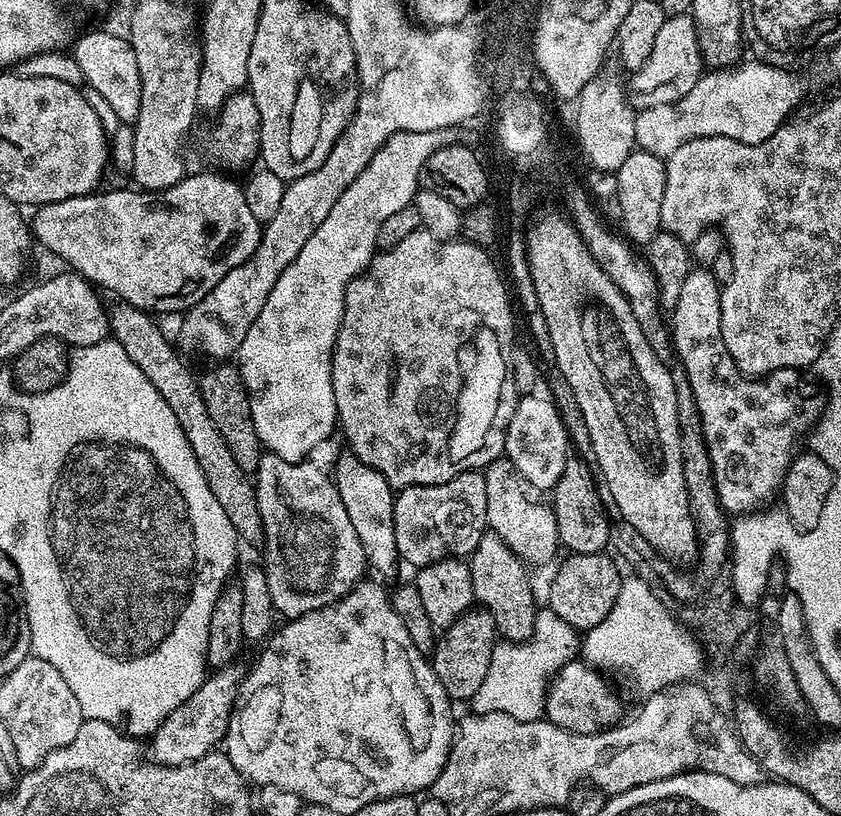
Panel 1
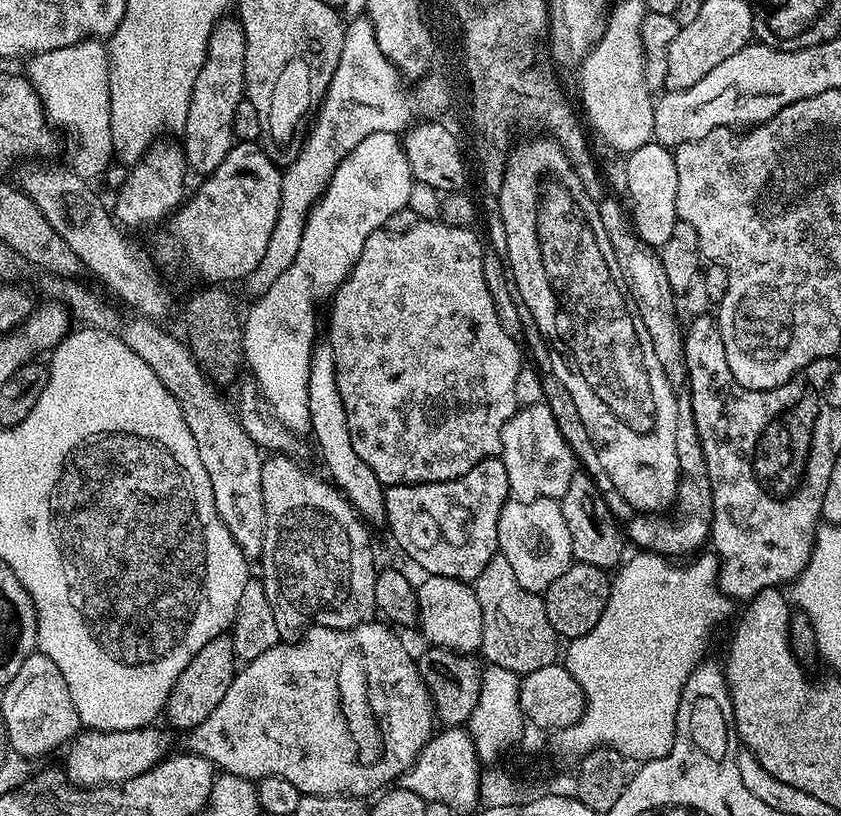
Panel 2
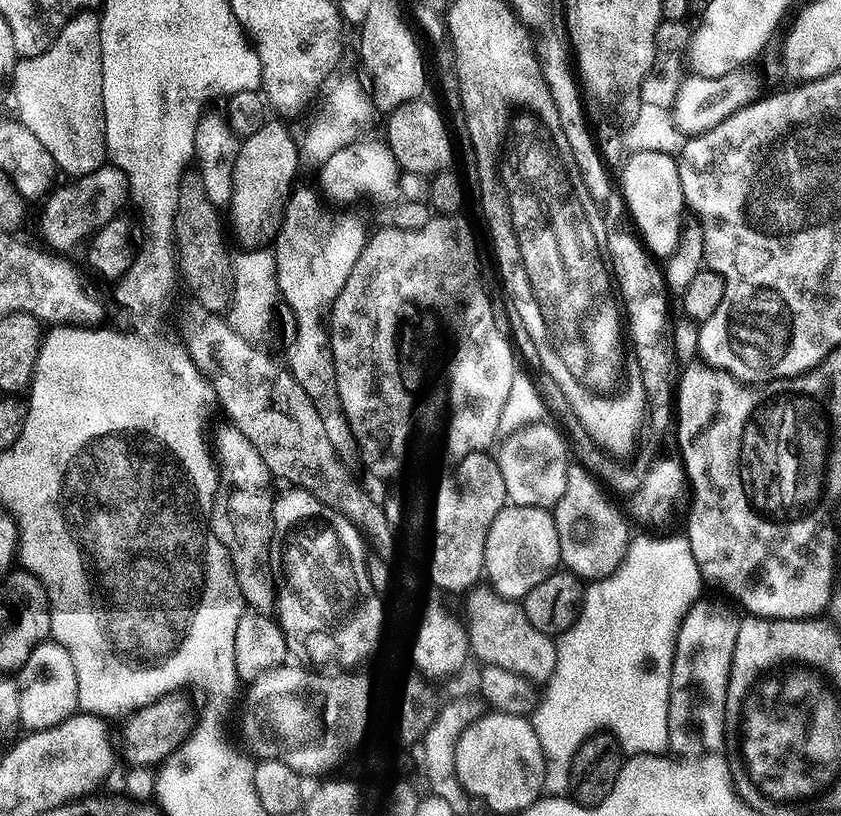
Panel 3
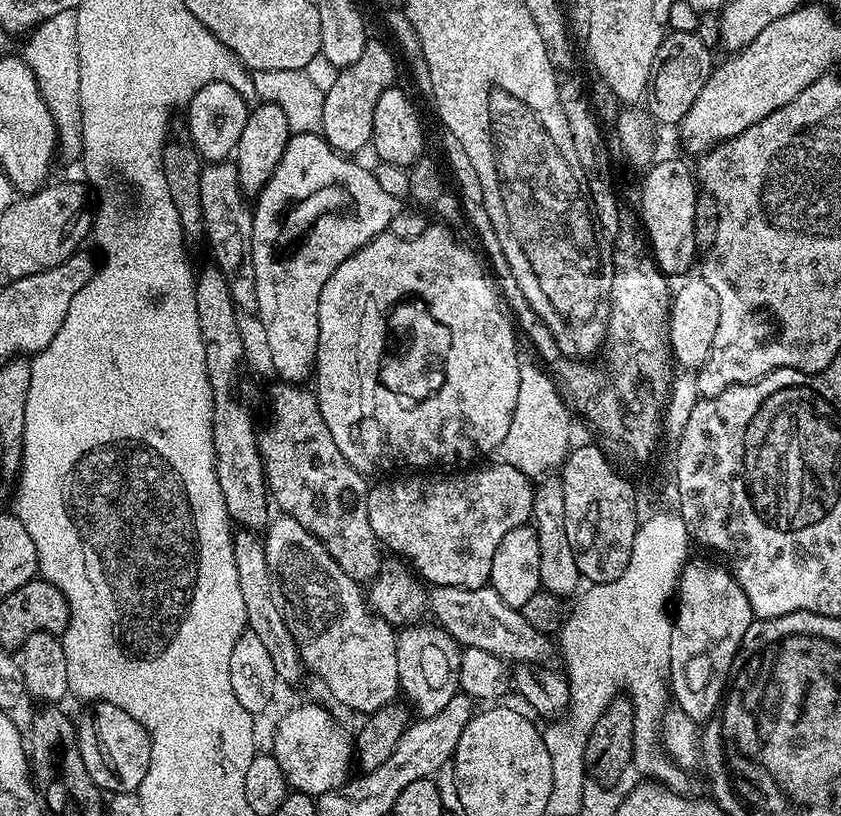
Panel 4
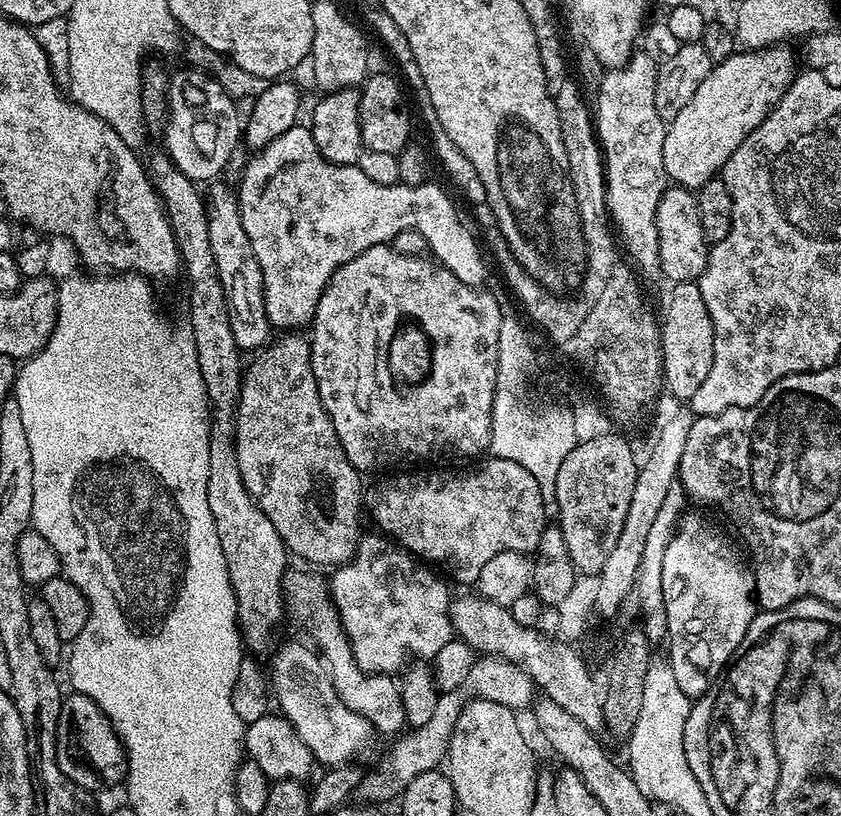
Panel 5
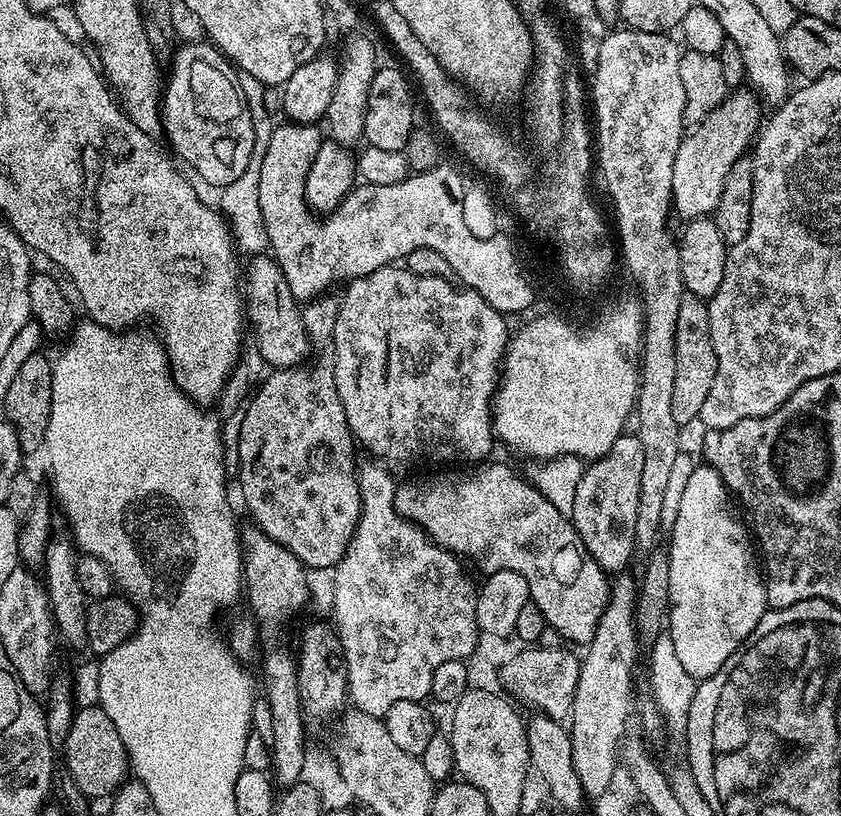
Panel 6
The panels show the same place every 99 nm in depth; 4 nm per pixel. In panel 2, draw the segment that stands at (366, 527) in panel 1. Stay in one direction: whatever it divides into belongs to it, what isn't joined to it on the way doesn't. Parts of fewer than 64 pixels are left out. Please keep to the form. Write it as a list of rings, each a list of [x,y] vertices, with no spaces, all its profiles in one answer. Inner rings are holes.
[[[326,342],[317,343],[312,349],[312,365],[308,379],[308,413],[310,414],[310,432],[316,435],[316,444],[320,447],[320,456],[328,467],[327,475],[331,483],[344,494],[344,499],[356,509],[356,515],[369,525],[385,523],[384,489],[374,470],[358,458],[354,442],[350,442],[350,430],[346,422],[346,410],[342,398],[336,389],[336,371],[332,361],[332,348]]]

